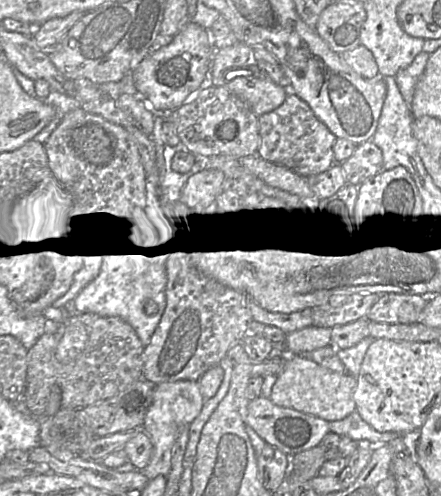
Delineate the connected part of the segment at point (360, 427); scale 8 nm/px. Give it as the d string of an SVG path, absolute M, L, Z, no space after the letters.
M355 410L351 414L349 414L347 417L341 420L330 421L329 429L330 429L330 432L336 433L339 436L347 436L359 444L365 444L365 445L371 445L371 446L387 444L387 442L394 440L398 437L406 437L396 432L381 433L381 432L376 431L369 424L367 424Z

